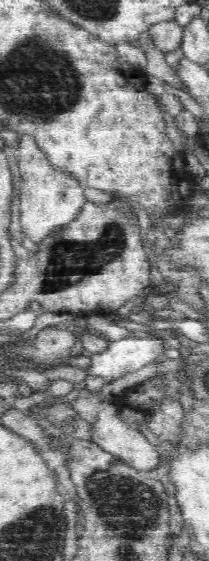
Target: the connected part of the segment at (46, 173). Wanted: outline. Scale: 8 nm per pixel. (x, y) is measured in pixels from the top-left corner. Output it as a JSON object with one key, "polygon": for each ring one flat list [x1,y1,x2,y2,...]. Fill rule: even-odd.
{"polygon":[[32,136,19,137,16,148,20,182,20,223,21,230,30,243,39,244,58,229,72,223,87,201,79,181,69,173,51,167,45,153,38,147]]}

